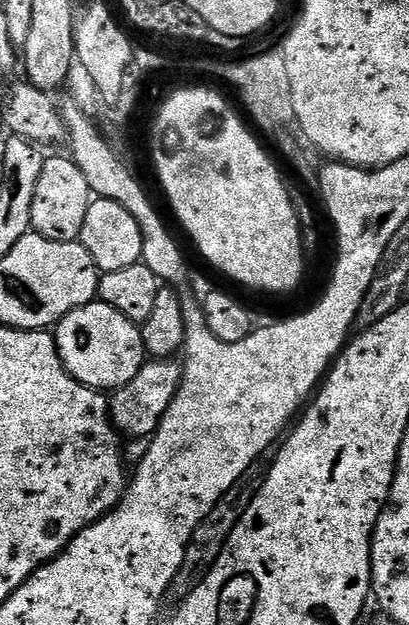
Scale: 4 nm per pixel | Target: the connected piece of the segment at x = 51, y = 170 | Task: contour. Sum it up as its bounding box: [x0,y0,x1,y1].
[32,155,93,242]

